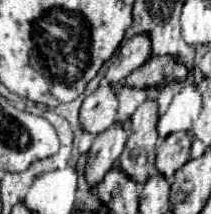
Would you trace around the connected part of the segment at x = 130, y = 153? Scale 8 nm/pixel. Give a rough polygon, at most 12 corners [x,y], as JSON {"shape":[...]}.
{"shape":[[148,99],[130,117],[116,163],[136,183],[156,157],[158,105]]}

